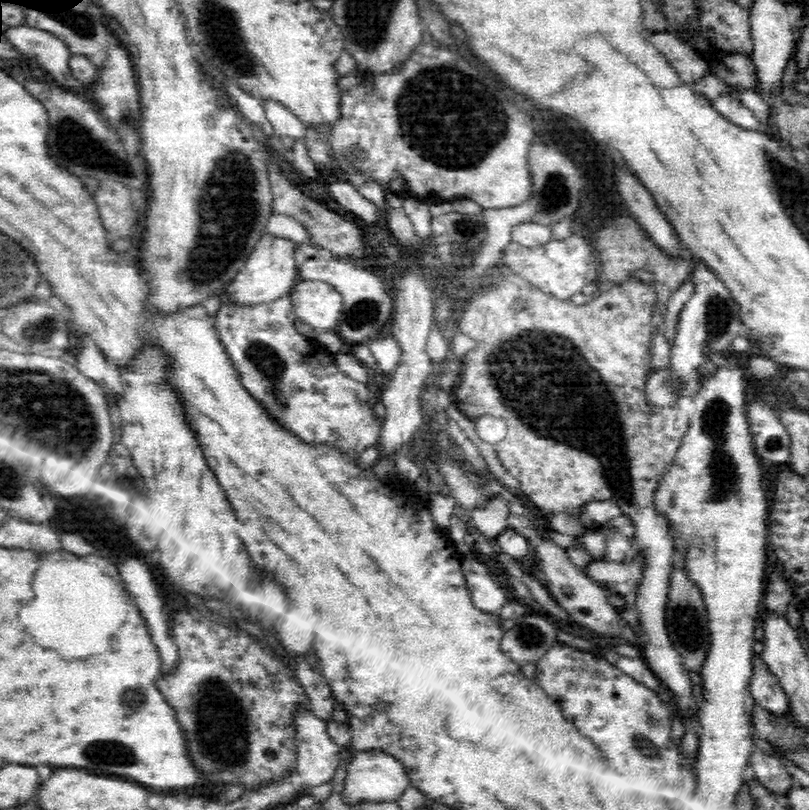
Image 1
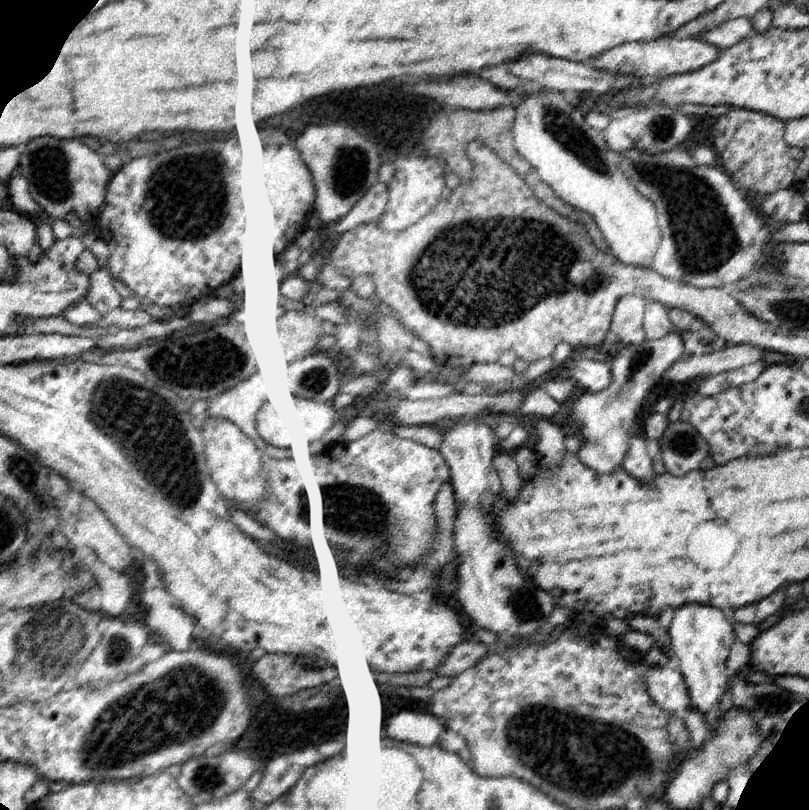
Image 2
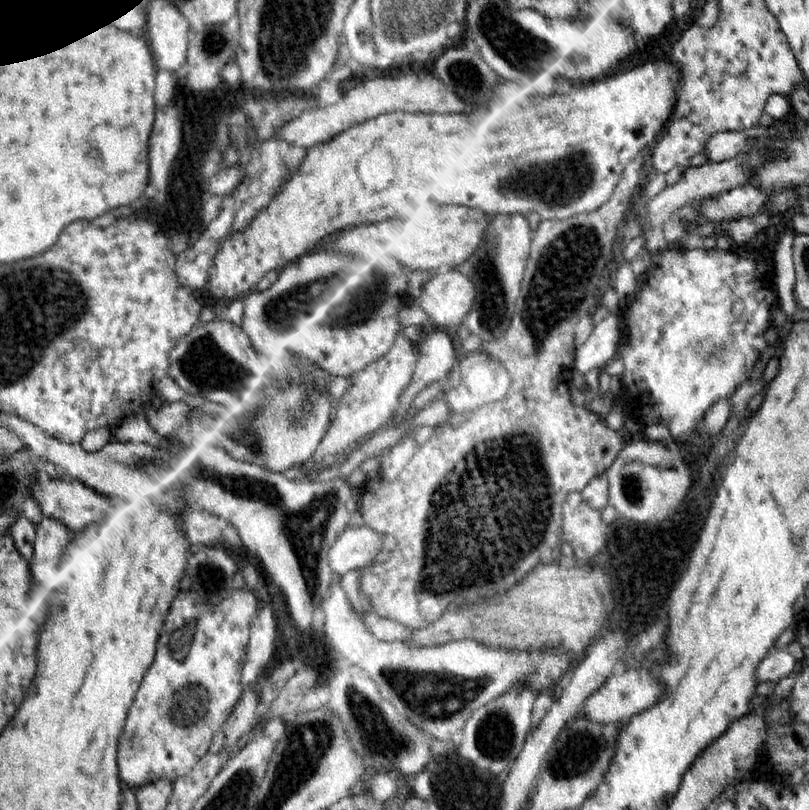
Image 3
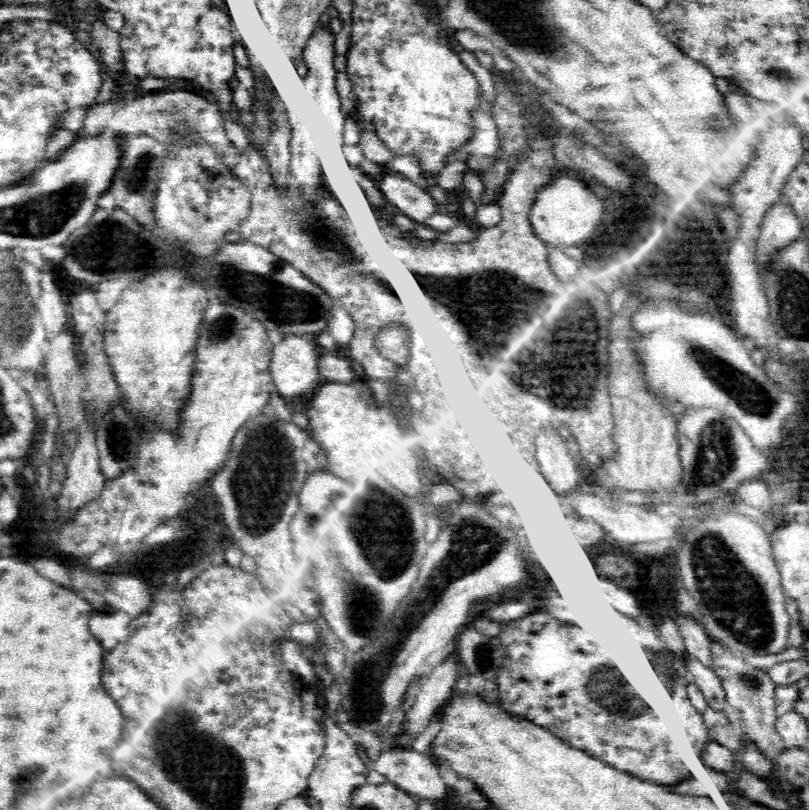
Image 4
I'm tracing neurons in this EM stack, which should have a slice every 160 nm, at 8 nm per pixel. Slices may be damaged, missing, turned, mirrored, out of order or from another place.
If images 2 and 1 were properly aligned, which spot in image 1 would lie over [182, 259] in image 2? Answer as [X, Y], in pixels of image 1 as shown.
[392, 144]

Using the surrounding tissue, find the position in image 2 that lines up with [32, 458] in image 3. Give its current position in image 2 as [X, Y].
[683, 667]

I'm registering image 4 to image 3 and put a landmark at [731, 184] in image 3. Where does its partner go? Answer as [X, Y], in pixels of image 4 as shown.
[295, 34]

